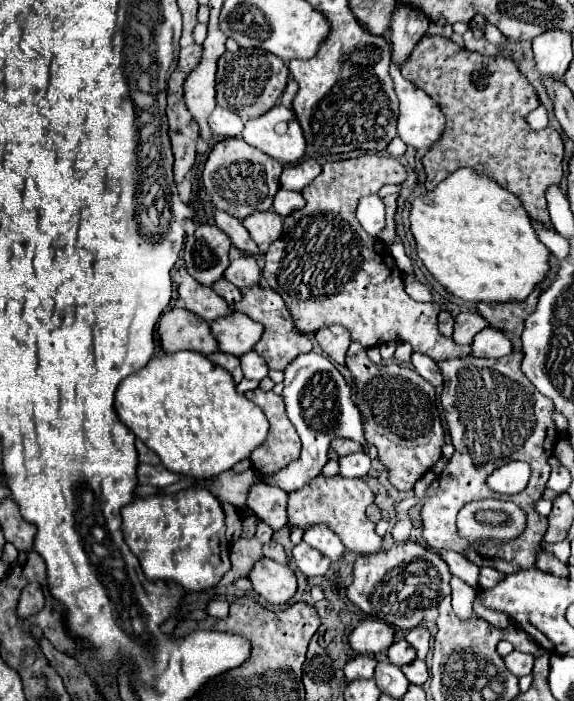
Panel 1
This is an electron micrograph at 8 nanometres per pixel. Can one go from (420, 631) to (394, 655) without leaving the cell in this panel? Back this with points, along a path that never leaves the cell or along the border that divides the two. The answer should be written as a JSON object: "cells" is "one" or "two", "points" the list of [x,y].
{"cells":"two","points":[[402,637],[405,640],[407,640],[409,644],[412,644],[415,647],[418,657]]}

